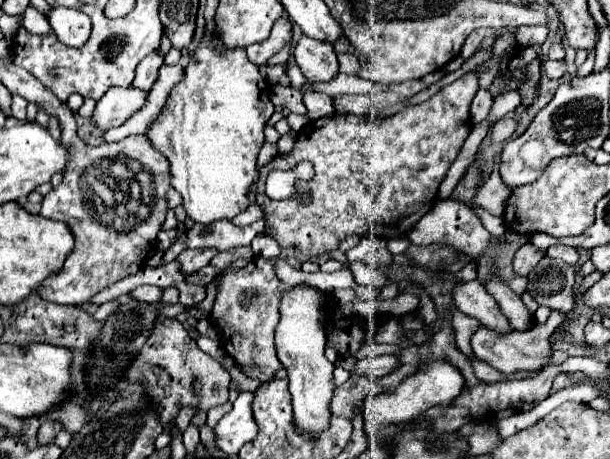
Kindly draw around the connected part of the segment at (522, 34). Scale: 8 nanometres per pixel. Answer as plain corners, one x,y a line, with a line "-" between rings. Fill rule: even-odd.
526,26
517,28
517,47
532,46
542,44
548,36
547,26

